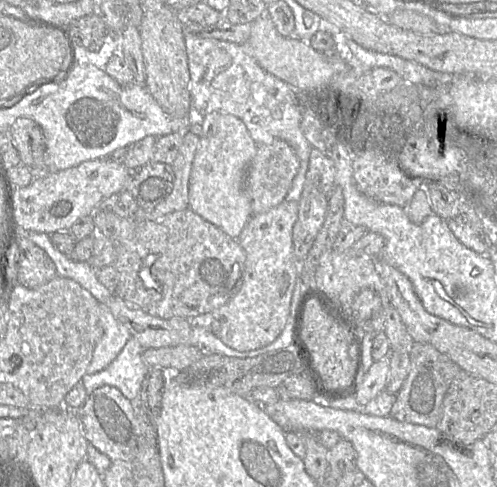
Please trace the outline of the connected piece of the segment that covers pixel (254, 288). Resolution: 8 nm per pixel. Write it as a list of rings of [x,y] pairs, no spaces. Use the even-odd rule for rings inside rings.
[[[285,199],[264,213],[252,215],[237,238],[246,253],[244,279],[238,292],[213,311],[220,322],[220,340],[234,350],[246,352],[272,343],[288,321],[299,275],[292,240],[298,208],[298,202]]]

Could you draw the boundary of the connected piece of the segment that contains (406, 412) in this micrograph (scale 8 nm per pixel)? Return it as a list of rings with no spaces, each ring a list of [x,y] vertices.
[[[411,339],[410,371],[396,395],[390,415],[401,422],[437,428],[442,417],[442,403],[453,379],[461,371],[447,355],[440,353],[428,343],[415,342]]]

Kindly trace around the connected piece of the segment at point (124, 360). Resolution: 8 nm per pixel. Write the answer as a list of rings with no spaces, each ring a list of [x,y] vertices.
[[[130,337],[125,346],[123,347],[123,349],[121,350],[121,352],[118,354],[118,356],[105,369],[93,374],[86,373],[82,377],[81,381],[83,382],[88,395],[91,394],[98,387],[101,387],[103,385],[110,385],[118,388],[121,391],[121,393],[129,400],[133,400],[135,397],[137,397],[149,369],[156,368],[156,367],[148,367],[146,365],[146,363],[142,358],[144,350],[145,349],[140,345],[140,343],[135,338]]]

